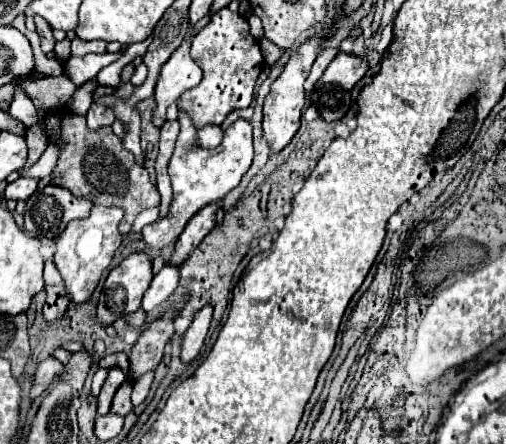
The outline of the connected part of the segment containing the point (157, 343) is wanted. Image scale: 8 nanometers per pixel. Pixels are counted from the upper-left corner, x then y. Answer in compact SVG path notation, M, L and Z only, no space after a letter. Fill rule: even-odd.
M167 309L141 333L141 337L129 353L129 381L137 381L143 373L155 371L155 367L161 363L165 345L175 333L173 317L173 311Z

